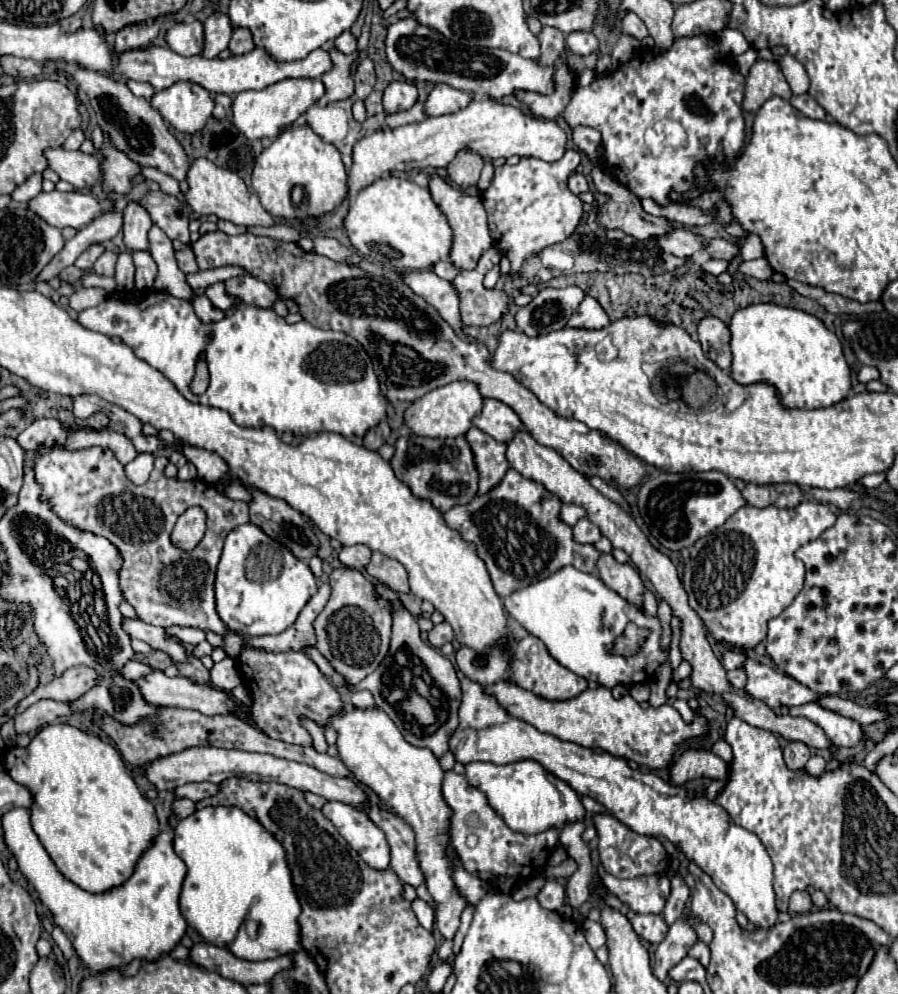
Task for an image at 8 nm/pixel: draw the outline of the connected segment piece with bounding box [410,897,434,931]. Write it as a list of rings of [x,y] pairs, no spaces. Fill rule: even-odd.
[[[416,897],[410,905],[412,905],[412,909],[414,909],[414,913],[416,913],[418,921],[420,921],[420,925],[424,929],[432,931],[432,927],[434,927],[434,911],[432,911],[432,907],[424,899],[420,899],[420,897]]]

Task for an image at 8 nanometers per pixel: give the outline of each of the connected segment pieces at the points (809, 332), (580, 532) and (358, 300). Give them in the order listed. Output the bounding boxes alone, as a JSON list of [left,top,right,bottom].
[[730,303,850,409],[574,517,602,543],[192,231,654,489]]

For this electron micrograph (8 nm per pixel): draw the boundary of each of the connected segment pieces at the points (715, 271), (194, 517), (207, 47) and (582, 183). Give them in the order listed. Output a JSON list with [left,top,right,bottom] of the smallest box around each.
[[701,259,727,276],[172,507,206,551],[202,13,232,59],[568,173,590,195]]

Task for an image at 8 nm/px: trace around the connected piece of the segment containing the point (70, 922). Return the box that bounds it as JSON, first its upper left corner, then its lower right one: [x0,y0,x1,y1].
[2,809,186,971]

